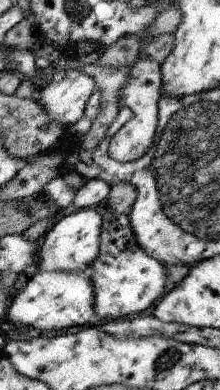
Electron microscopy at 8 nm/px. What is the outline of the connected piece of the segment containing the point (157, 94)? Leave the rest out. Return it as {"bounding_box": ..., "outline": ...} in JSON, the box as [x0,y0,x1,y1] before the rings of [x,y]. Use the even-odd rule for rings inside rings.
{"bounding_box":[109,56,164,162],"outline":[[[150,56],[137,58],[129,73],[129,80],[119,91],[119,105],[129,108],[133,117],[109,136],[109,154],[118,162],[140,159],[153,146],[157,122],[160,120],[158,103],[162,96],[161,83],[164,81],[161,77],[161,63]]]}

